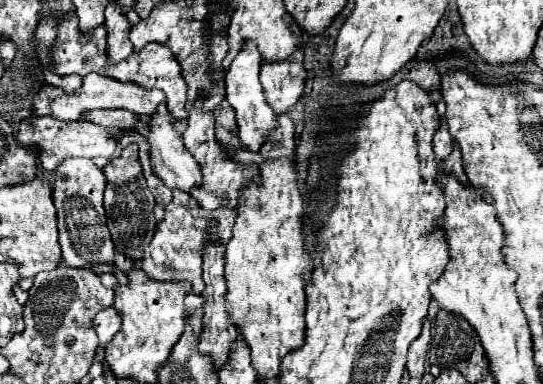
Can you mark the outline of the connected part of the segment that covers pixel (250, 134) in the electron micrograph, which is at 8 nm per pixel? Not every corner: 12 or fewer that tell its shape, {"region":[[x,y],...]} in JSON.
{"region":[[252,40],[226,70],[226,100],[240,142],[254,152],[276,128],[258,80],[262,56]]}

